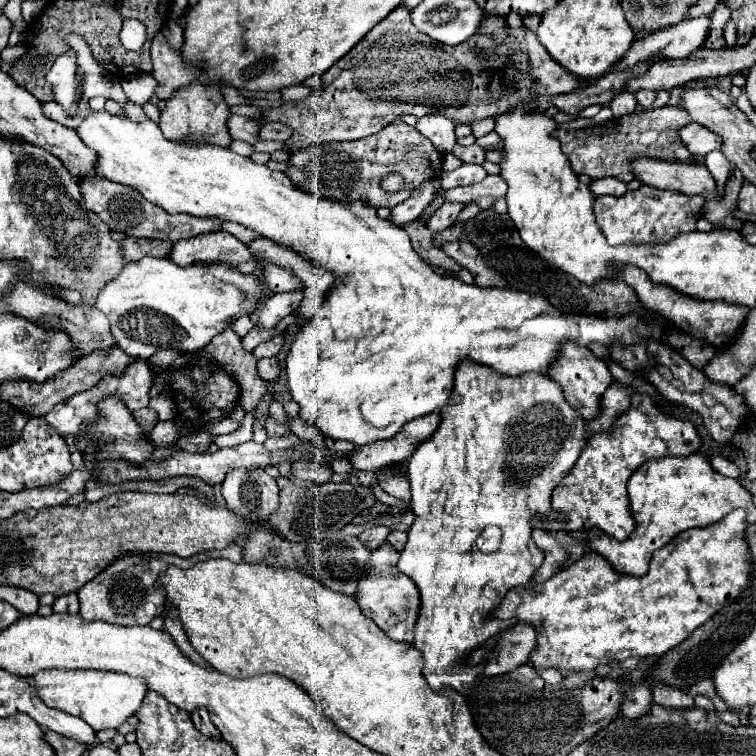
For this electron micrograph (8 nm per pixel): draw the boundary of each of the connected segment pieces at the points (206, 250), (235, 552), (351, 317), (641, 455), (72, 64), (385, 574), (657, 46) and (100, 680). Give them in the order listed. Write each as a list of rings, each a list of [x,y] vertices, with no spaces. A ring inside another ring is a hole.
[[[210,232],[190,240],[174,242],[170,260],[178,266],[188,264],[226,264],[244,274],[252,274],[258,266],[250,248],[228,232]]]
[[[230,544],[226,550],[214,550],[206,554],[198,554],[192,558],[178,558],[170,554],[128,554],[124,558],[118,558],[112,566],[108,566],[104,572],[100,572],[96,578],[92,578],[88,584],[84,584],[78,590],[80,598],[80,616],[84,620],[104,620],[118,626],[146,626],[154,618],[162,616],[164,612],[164,586],[158,582],[158,578],[166,572],[170,562],[180,562],[180,568],[192,568],[194,564],[210,558],[226,558],[232,562],[242,560],[242,546]]]
[[[90,110],[76,132],[88,148],[98,152],[100,160],[96,172],[102,178],[138,190],[148,202],[168,214],[184,212],[242,224],[282,246],[294,248],[318,268],[334,274],[334,282],[318,314],[300,328],[286,358],[288,390],[292,400],[300,404],[300,418],[318,426],[324,436],[334,440],[348,440],[356,446],[390,440],[400,432],[400,426],[410,420],[456,404],[454,370],[464,360],[490,366],[504,376],[522,376],[526,372],[548,376],[548,370],[558,360],[560,348],[568,342],[578,346],[592,342],[610,346],[618,340],[630,346],[642,340],[662,340],[664,328],[650,316],[636,312],[628,312],[626,316],[566,314],[554,308],[544,296],[510,288],[478,288],[454,276],[438,276],[416,254],[404,228],[382,220],[366,200],[340,202],[320,198],[294,186],[284,172],[272,172],[268,166],[254,164],[250,158],[234,154],[230,148],[212,144],[190,146],[166,140],[152,120],[136,124],[130,118],[112,116],[106,110]]]
[[[640,396],[638,406],[630,406],[608,432],[590,436],[582,456],[576,460],[570,474],[552,492],[552,510],[562,512],[568,522],[548,524],[544,518],[536,518],[534,528],[542,530],[568,530],[568,532],[590,532],[602,530],[616,540],[626,540],[632,532],[634,522],[630,520],[630,502],[626,492],[628,478],[650,458],[664,456],[690,456],[702,446],[696,428],[688,420],[676,420],[660,412],[660,408],[648,398]]]
[[[68,50],[68,52],[62,54],[60,58],[56,58],[52,70],[46,74],[48,84],[54,88],[56,102],[58,102],[68,114],[74,112],[74,110],[78,112],[76,72],[78,72],[76,54],[74,54],[74,50]]]
[[[382,544],[380,548],[376,548],[370,556],[370,568],[366,568],[366,576],[358,578],[358,588],[356,588],[354,598],[360,610],[368,618],[372,618],[378,624],[378,628],[386,632],[386,636],[398,642],[412,644],[414,626],[416,626],[418,612],[420,612],[420,592],[416,584],[396,568],[398,556],[400,554],[390,544]]]
[[[710,14],[682,20],[676,26],[670,26],[660,32],[652,32],[640,36],[632,42],[632,48],[626,52],[624,60],[620,60],[614,68],[626,70],[638,62],[646,62],[648,58],[686,58],[694,50],[702,48],[702,40],[706,40],[706,32],[710,30]]]
[[[50,670],[30,676],[30,682],[46,706],[82,718],[96,732],[108,728],[116,730],[126,718],[136,714],[148,690],[142,678],[102,670]]]

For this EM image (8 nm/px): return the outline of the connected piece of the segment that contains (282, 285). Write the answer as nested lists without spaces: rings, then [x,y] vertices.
[[[256,254],[256,260],[264,266],[264,276],[266,276],[266,286],[272,290],[272,292],[290,292],[290,290],[302,290],[304,284],[294,276],[290,274],[288,270],[276,266],[276,264],[270,264],[266,262],[262,256]]]

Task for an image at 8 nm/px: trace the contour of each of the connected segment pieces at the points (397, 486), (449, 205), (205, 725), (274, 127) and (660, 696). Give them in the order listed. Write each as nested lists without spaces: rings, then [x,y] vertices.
[[[385,466],[376,471],[378,484],[385,492],[388,492],[390,496],[402,500],[402,502],[410,502],[410,484],[408,484],[408,478],[405,475],[396,475],[392,468]]]
[[[446,202],[442,208],[438,208],[430,220],[428,220],[428,228],[432,232],[440,232],[440,230],[446,230],[454,220],[456,216],[466,208],[466,204],[460,204],[460,202]]]
[[[198,708],[198,710],[196,710],[196,712],[192,712],[190,716],[192,716],[194,726],[196,726],[202,734],[212,736],[212,738],[218,738],[218,730],[216,730],[216,726],[212,724],[210,714],[208,714],[208,710],[206,710],[206,708]]]
[[[266,122],[262,126],[262,132],[260,132],[262,140],[280,140],[280,142],[284,142],[290,136],[292,136],[292,130],[282,122]]]
[[[656,684],[654,686],[654,702],[664,708],[676,708],[676,710],[690,710],[694,708],[694,698],[684,694],[682,690],[674,686]]]

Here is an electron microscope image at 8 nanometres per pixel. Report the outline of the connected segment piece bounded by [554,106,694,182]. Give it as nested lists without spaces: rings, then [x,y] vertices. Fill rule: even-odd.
[[[664,106],[658,110],[632,112],[622,118],[614,118],[602,126],[592,126],[584,130],[558,130],[554,136],[562,142],[562,152],[568,156],[576,174],[588,174],[594,178],[618,178],[622,182],[634,180],[630,160],[636,156],[656,156],[656,158],[680,158],[694,162],[692,154],[678,140],[678,130],[690,124],[690,116],[682,106]]]

